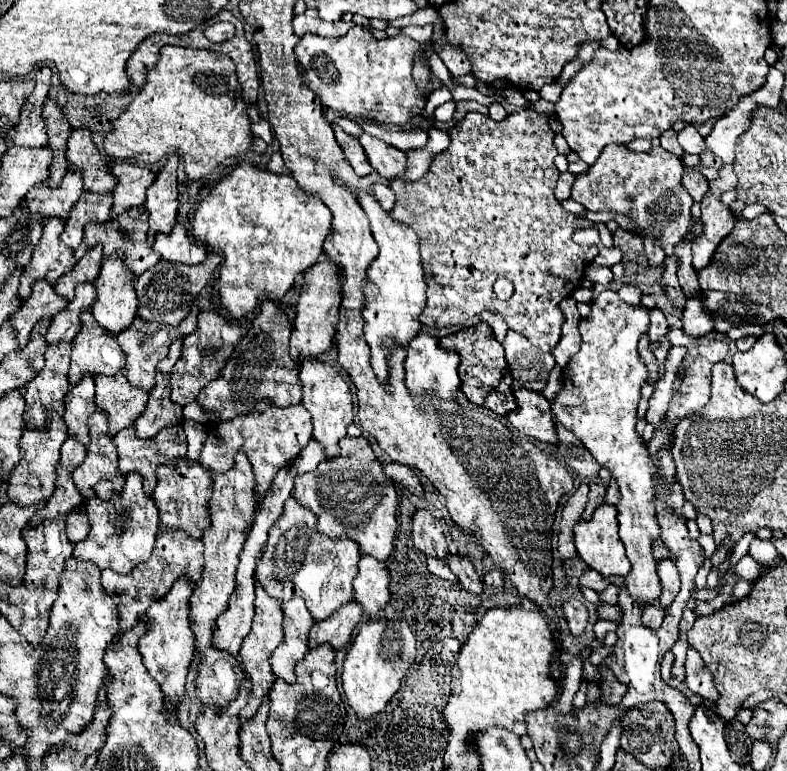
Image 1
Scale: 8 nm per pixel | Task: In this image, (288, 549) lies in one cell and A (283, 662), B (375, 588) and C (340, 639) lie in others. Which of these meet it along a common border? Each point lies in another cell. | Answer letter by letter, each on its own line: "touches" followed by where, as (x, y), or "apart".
A: touches (305, 602)
B: touches (355, 576)
C: touches (335, 612)

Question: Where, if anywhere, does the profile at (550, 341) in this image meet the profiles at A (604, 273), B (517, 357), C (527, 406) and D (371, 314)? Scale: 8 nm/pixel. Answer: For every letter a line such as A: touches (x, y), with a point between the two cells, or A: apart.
A: touches (586, 269)
B: touches (530, 341)
C: apart
D: touches (419, 257)

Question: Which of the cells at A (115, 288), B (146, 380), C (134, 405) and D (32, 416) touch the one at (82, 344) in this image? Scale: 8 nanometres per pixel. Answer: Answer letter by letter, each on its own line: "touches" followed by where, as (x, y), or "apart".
A: touches (99, 324)
B: touches (123, 351)
C: touches (108, 374)
D: touches (69, 364)

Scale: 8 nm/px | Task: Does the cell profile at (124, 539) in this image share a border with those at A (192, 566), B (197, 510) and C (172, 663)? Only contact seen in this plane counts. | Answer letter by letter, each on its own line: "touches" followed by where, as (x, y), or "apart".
A: touches (139, 564)
B: touches (157, 510)
C: apart

